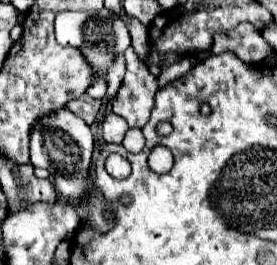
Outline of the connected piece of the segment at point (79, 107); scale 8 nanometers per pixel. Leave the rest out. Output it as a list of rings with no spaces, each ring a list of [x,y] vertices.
[[[83,95],[83,97],[79,97],[79,99],[71,101],[71,103],[69,103],[69,105],[65,105],[65,107],[69,107],[69,111],[77,113],[77,117],[85,119],[85,123],[89,123],[89,125],[91,125],[91,123],[95,121],[95,117],[97,117],[97,111],[99,111],[99,107],[101,107],[101,101],[99,101],[99,99],[91,99],[91,97]]]

